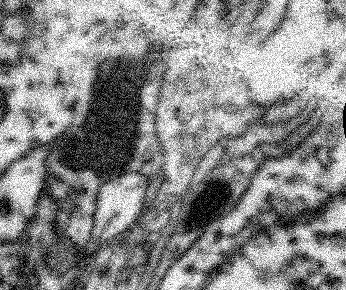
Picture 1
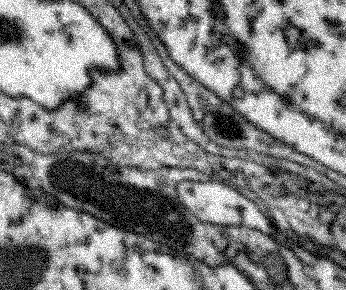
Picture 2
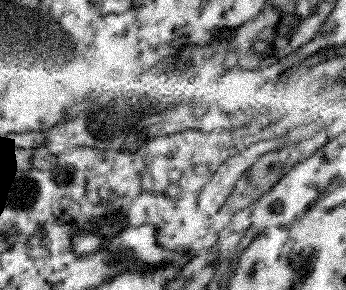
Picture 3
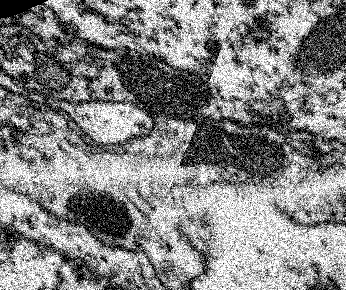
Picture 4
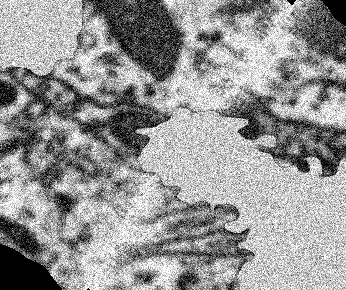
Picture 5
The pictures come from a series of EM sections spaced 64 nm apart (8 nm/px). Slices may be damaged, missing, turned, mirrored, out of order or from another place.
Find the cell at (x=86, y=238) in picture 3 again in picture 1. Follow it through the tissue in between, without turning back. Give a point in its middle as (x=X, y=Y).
(x=339, y=30)

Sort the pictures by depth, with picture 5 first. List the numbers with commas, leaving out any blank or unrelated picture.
5, 3, 2, 1, 4

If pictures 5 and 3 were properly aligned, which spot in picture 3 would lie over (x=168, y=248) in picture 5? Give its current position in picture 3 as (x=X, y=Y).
(x=254, y=232)

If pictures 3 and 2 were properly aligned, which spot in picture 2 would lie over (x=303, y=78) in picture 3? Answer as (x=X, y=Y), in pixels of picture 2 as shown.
(x=290, y=214)

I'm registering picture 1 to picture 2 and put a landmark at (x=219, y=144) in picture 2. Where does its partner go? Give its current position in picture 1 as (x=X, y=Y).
(x=186, y=205)

